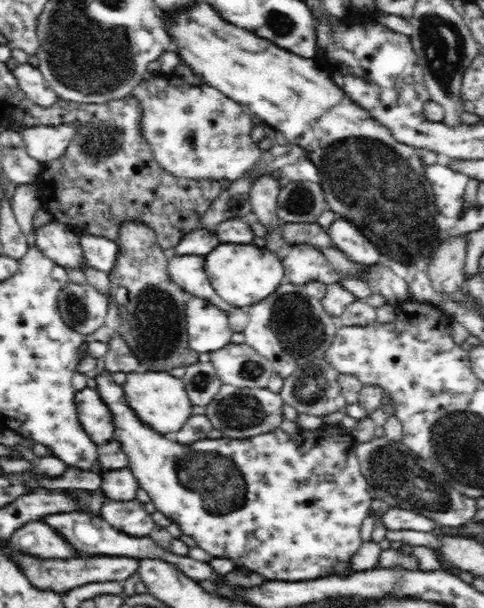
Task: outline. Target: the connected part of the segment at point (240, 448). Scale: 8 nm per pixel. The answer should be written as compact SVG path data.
M109 370L101 371L95 383L97 394L113 416L115 440L127 454L128 469L136 476L139 487L147 491L157 511L177 523L183 534L193 538L211 557L231 559L235 565L243 565L269 581L303 582L329 576L339 562L348 561L364 543L360 535L361 523L369 515L372 498L369 496L370 484L359 471L360 461L356 454L351 455L357 442L325 439L337 443L341 449L341 453L331 453L331 465L327 465L327 455L317 455L321 443L317 437L351 437L350 430L343 425L323 423L319 429L303 429L295 435L275 429L248 439L215 435L181 445L142 423L128 403L124 386L113 381Z

